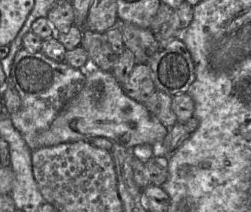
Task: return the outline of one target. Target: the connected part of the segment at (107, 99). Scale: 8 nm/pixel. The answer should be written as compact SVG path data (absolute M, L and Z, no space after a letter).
M89 59L81 69L86 71L83 88L65 105L47 130L38 133L28 142L32 150L65 142L92 142L95 137L106 137L128 148L141 144L162 145L169 128L152 115L144 103L128 97L112 71L104 71L93 66Z

